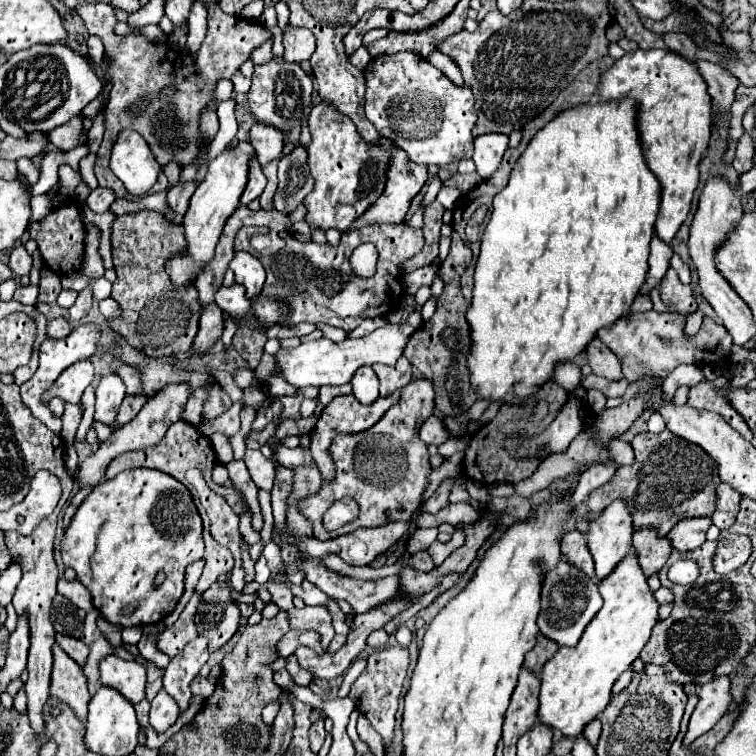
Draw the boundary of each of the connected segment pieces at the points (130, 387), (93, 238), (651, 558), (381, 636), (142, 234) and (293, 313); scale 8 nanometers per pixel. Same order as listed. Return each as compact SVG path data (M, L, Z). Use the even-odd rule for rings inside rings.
M122 365L116 373L126 383L126 393L128 395L144 395L144 389L142 389L142 373L138 369L134 369L130 365Z
M91 224L87 227L85 254L84 254L84 269L82 273L90 279L94 277L102 277L105 272L103 260L98 252L101 232L98 227Z
M654 527L638 529L632 537L632 545L638 553L638 559L640 559L640 565L646 573L646 577L656 573L668 561L670 553L674 551L670 539L660 537Z
M378 629L368 637L368 647L372 649L382 649L386 647L386 643L388 643L388 633L384 629Z
M156 211L120 215L112 223L112 259L118 273L112 297L122 307L122 317L112 321L112 329L118 331L128 345L154 359L190 351L198 331L200 303L196 301L196 289L176 289L164 271L164 261L172 257L170 253L180 249L180 245L184 245L184 227L166 221L164 215Z
M400 223L400 225L366 225L362 229L354 229L354 231L344 231L342 239L338 245L330 245L330 243L314 243L314 241L298 241L290 231L280 233L280 237L286 241L286 247L272 255L272 257L258 257L264 267L266 267L266 283L264 289L258 297L270 297L276 299L278 303L290 307L290 317L286 319L286 327L292 327L296 323L308 321L308 323L328 323L334 327L344 329L346 333L356 329L360 325L362 319L366 317L386 317L392 311L396 311L400 307L402 295L404 295L404 281L402 281L402 265L406 259L414 257L416 253L422 251L424 247L424 233L422 229L414 229L408 223ZM360 243L374 243L380 257L378 257L378 271L372 277L360 277L352 271L350 267L350 255L352 251L360 245Z

